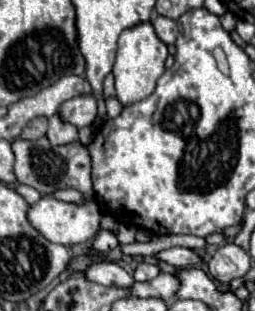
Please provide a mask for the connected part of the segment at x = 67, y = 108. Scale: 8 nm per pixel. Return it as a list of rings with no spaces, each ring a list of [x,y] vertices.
[[[77,96],[77,98],[71,98],[71,100],[67,100],[61,106],[59,116],[61,116],[63,122],[73,124],[75,128],[89,126],[95,120],[95,116],[97,116],[95,98],[93,96]]]

